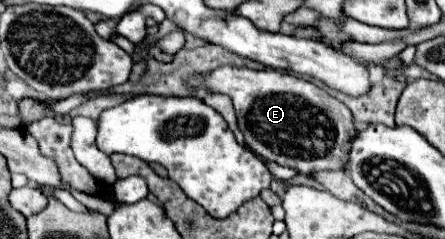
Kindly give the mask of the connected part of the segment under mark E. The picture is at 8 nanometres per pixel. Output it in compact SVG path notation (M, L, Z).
M222 65L210 73L192 73L188 87L230 95L246 143L268 161L292 167L304 175L316 173L316 169L344 169L344 157L348 157L348 145L354 137L352 113L314 83L272 69L254 71Z

